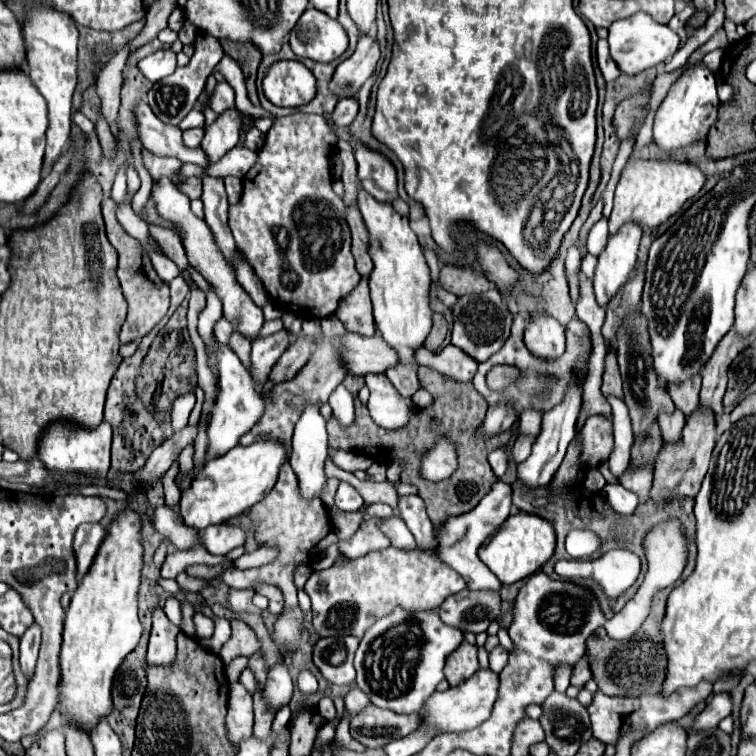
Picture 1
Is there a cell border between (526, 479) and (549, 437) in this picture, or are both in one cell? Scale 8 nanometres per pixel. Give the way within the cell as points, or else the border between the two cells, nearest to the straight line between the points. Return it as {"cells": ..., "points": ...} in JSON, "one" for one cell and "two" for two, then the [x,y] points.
{"cells":"one","points":[[540,457]]}

